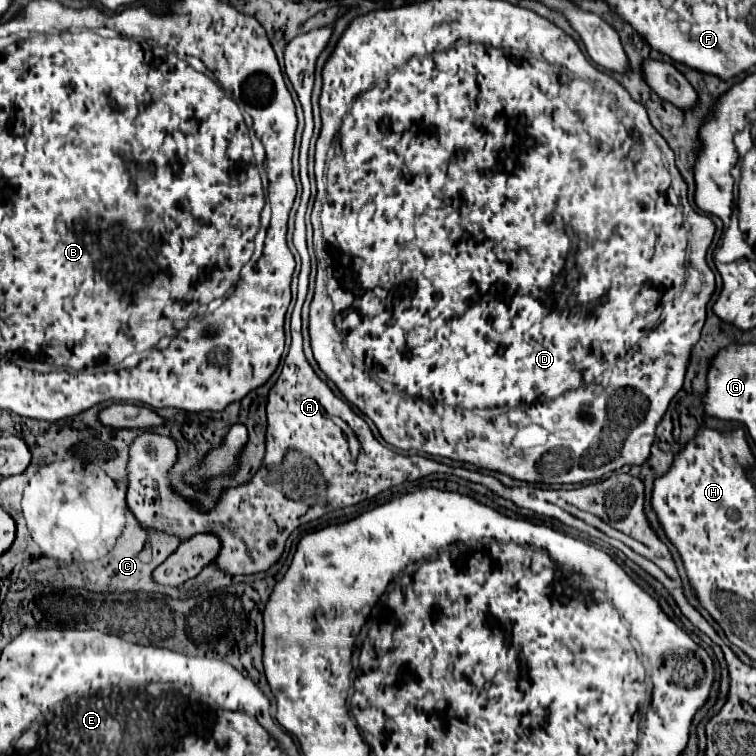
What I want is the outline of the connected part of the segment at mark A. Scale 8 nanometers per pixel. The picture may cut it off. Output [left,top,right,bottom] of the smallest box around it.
[127,27,539,575]

